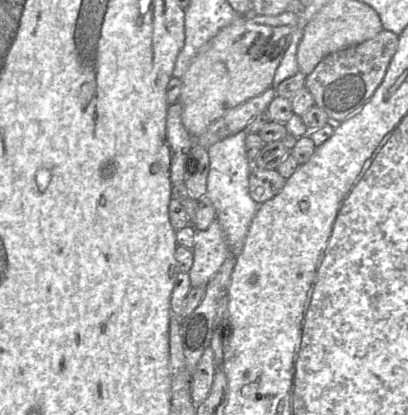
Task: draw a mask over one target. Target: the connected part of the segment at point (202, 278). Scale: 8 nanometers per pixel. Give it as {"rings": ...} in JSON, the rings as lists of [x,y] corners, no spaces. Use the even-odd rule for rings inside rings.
{"rings":[[[216,218],[208,228],[195,232],[191,250],[193,264],[188,272],[191,287],[206,287],[229,254],[224,231]]]}

